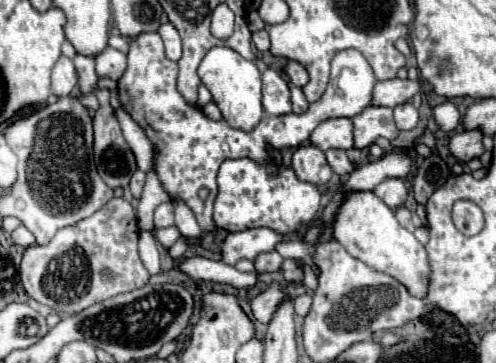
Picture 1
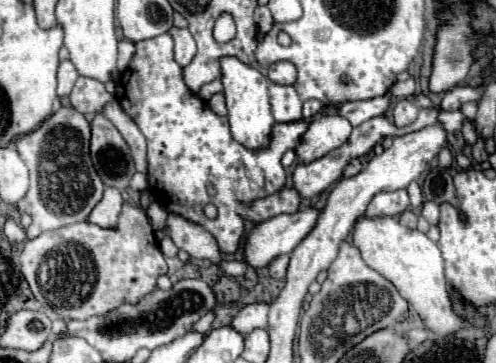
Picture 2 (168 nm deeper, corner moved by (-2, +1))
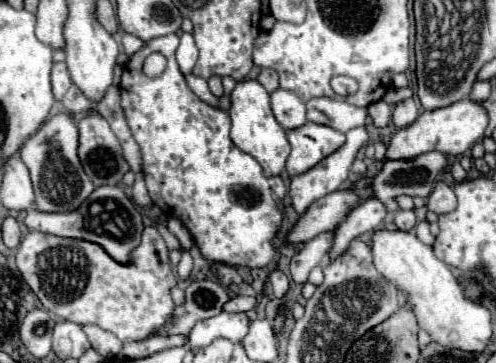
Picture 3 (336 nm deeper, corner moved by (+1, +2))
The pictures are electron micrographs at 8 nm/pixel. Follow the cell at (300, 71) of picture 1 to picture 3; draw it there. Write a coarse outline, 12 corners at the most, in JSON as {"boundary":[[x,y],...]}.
{"boundary":[[263,69],[259,83],[273,93],[279,89],[279,75],[275,69]]}

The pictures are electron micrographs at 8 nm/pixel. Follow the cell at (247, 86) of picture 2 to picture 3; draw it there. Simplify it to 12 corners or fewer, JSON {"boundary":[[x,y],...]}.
{"boundary":[[245,79],[229,95],[231,141],[279,175],[289,157],[269,93]]}

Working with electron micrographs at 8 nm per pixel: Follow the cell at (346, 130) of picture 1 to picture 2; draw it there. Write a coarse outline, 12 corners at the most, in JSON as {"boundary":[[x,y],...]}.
{"boundary":[[334,112],[312,120],[296,144],[308,164],[342,146],[350,122]]}

